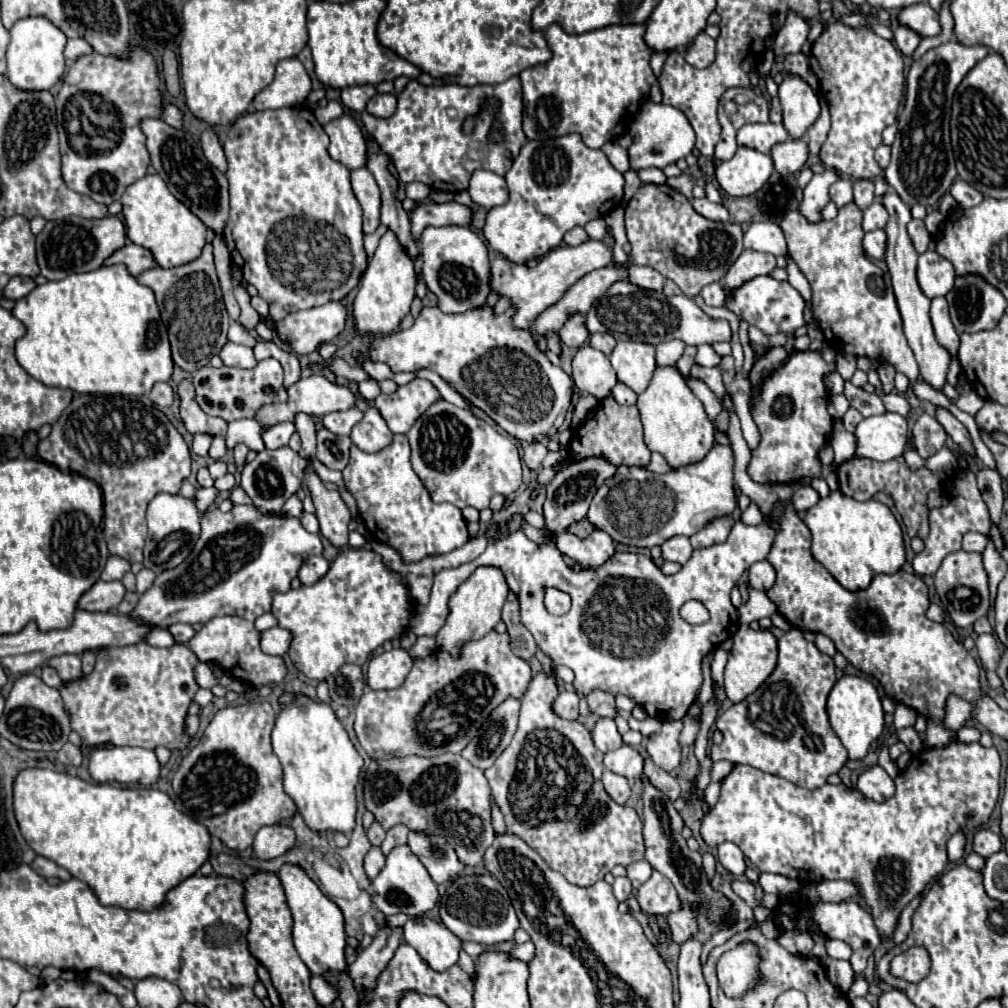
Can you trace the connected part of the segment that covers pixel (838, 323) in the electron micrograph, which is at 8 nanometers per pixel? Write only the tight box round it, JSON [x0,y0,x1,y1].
[780,202,918,380]

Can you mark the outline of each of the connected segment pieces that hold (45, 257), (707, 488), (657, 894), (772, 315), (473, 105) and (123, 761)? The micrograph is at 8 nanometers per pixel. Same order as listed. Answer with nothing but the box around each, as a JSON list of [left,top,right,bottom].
[[36,216,126,280],[586,444,736,548],[638,870,680,916],[726,276,804,334],[362,76,526,192],[88,746,160,786]]

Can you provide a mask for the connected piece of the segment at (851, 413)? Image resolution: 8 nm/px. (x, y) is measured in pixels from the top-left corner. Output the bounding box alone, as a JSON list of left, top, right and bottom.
[842,408,864,432]

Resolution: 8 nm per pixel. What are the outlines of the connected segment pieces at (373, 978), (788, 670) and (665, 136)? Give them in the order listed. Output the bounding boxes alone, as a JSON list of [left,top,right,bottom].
[[348,926,402,1004],[710,628,848,790],[628,102,694,170]]

